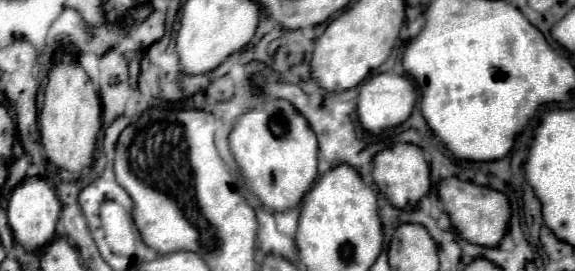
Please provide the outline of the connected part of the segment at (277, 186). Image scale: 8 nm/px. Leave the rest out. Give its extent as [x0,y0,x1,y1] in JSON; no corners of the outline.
[229,102,317,212]

